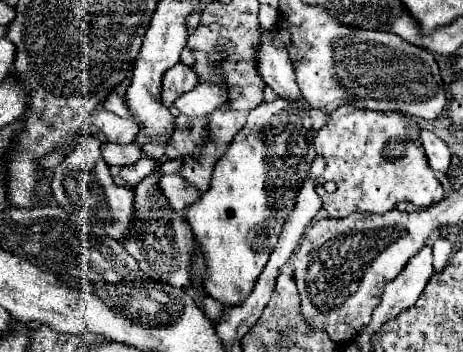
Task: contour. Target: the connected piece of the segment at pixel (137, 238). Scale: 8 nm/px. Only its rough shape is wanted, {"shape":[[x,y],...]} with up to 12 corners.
{"shape":[[136,185],[136,227],[126,241],[140,269],[190,287],[192,231],[156,191]]}

